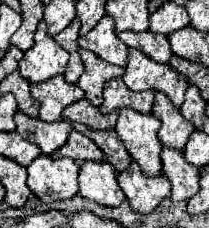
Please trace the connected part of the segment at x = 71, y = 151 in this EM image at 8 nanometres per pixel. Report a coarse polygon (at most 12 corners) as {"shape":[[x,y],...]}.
{"shape":[[79,132],[51,154],[73,158],[101,162],[103,152]]}

